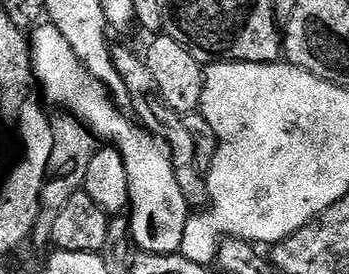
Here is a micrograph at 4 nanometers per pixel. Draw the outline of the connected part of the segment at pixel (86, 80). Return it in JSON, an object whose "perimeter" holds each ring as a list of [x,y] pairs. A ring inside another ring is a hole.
{"perimeter":[[[40,25],[31,32],[32,74],[35,82],[44,90],[43,98],[71,113],[88,128],[97,140],[111,145],[122,153],[126,161],[126,175],[130,177],[130,239],[137,243],[140,251],[149,251],[159,255],[177,254],[186,233],[190,208],[186,197],[182,197],[182,188],[178,186],[178,177],[174,177],[172,157],[163,143],[154,135],[149,135],[143,127],[131,118],[123,115],[108,88],[104,87],[78,61],[70,41],[58,33],[51,25]]]}

